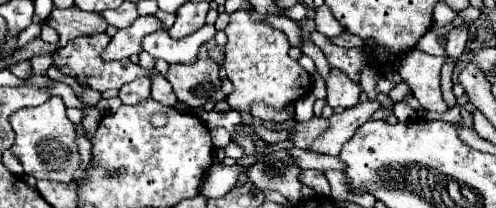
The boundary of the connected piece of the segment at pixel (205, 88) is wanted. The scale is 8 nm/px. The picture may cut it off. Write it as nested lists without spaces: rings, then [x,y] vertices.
[[[212,40],[202,46],[196,64],[172,64],[168,70],[168,82],[172,84],[176,98],[192,108],[226,100],[218,78],[218,66],[208,58],[208,48],[214,44],[216,42]]]

